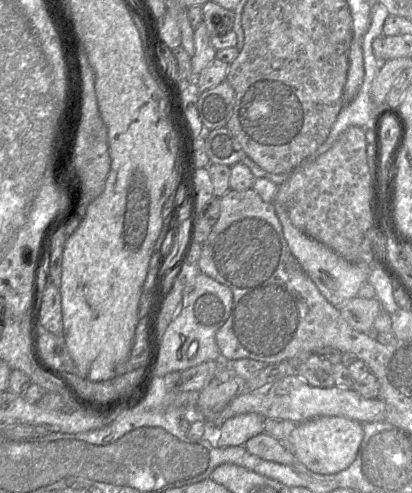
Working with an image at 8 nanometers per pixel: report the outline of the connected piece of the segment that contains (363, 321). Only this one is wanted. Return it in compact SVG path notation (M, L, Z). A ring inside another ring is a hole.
M355 297L337 307L342 317L355 330L363 333L372 333L374 321L382 310L377 298L364 299Z

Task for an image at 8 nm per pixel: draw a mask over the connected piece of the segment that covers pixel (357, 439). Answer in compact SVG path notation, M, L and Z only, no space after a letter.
M323 416L297 424L293 433L296 460L314 473L330 475L346 469L356 458L363 440L362 423L346 417Z

